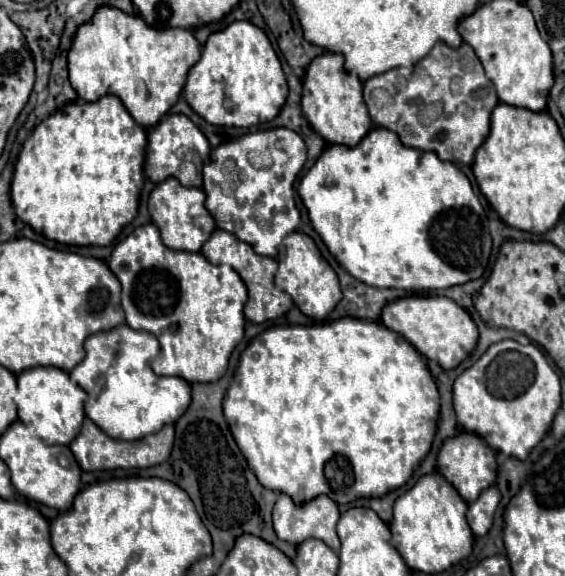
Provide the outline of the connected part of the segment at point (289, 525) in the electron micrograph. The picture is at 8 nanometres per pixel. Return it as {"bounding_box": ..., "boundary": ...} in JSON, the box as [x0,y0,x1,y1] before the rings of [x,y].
{"bounding_box":[272,493,340,551],"boundary":[[[280,493],[278,501],[274,505],[274,513],[272,513],[274,531],[276,531],[278,539],[298,547],[302,541],[314,537],[314,539],[320,539],[326,545],[330,545],[330,549],[334,549],[334,551],[340,551],[340,541],[338,541],[338,535],[336,535],[338,517],[340,517],[338,505],[326,495],[320,495],[320,497],[316,497],[316,499],[312,499],[310,503],[304,503],[304,505],[294,505],[288,495]]]}

